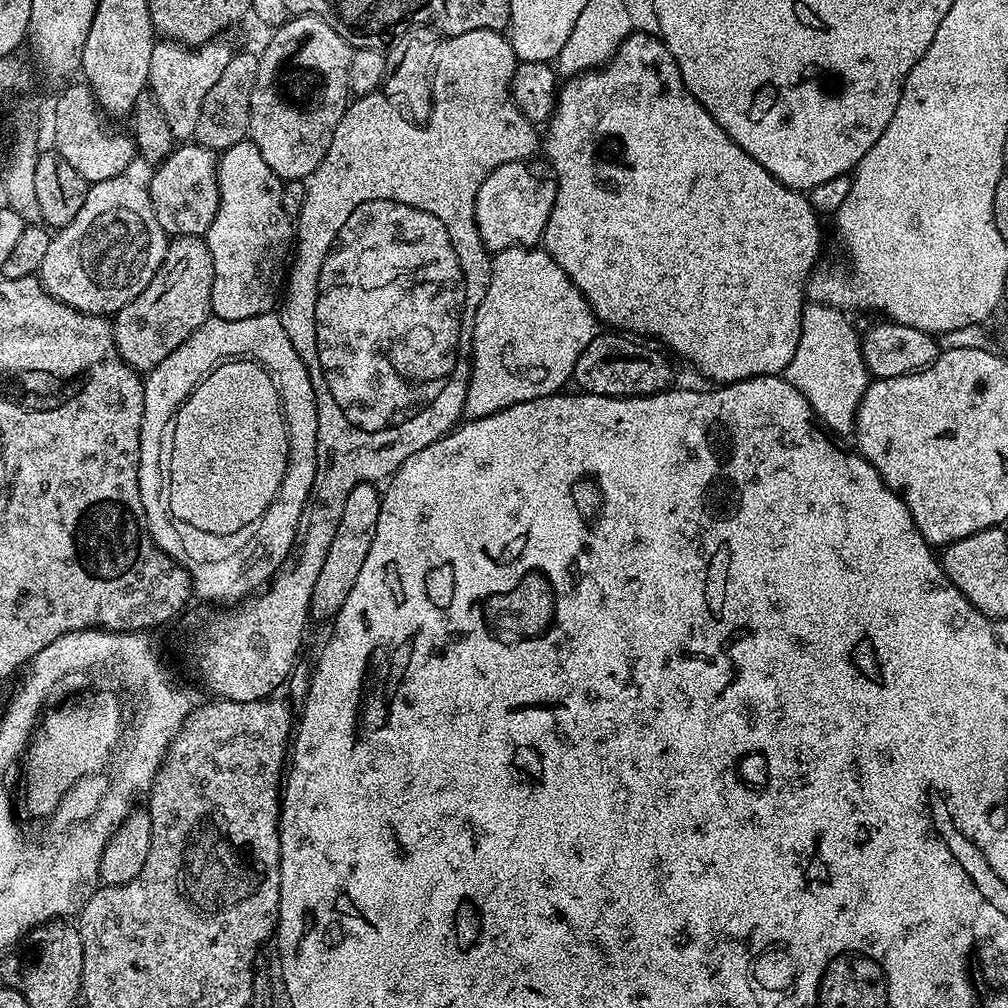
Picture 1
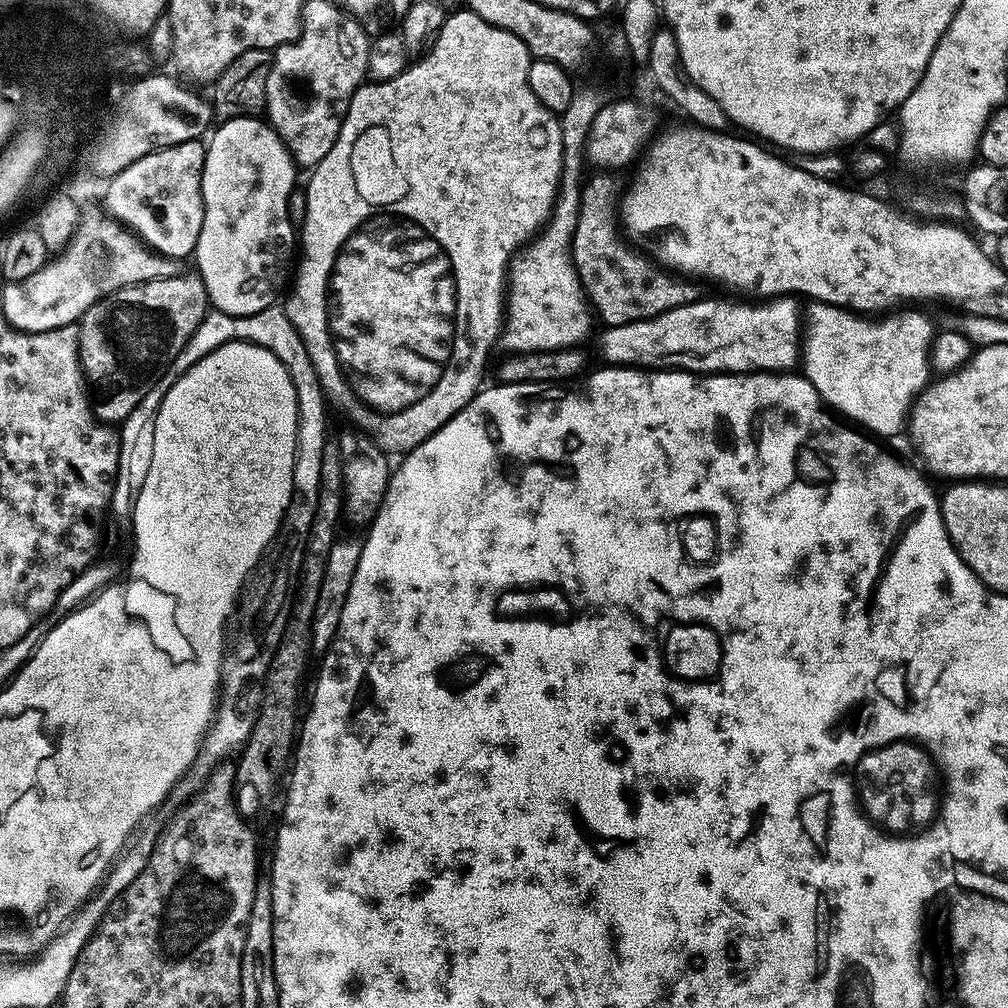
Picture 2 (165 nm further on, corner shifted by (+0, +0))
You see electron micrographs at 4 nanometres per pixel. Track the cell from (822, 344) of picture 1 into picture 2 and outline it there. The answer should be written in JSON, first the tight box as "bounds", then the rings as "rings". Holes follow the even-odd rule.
{"bounds":[800,301,936,438],"rings":[[[811,301],[809,305],[808,308],[805,307],[802,316],[804,329],[800,366],[803,375],[818,390],[824,403],[851,423],[880,438],[894,436],[899,430],[901,432],[913,401],[930,380],[928,352],[936,333],[935,326],[933,327],[929,318],[918,310],[904,310],[892,316],[871,318],[851,309],[820,301]]]}

